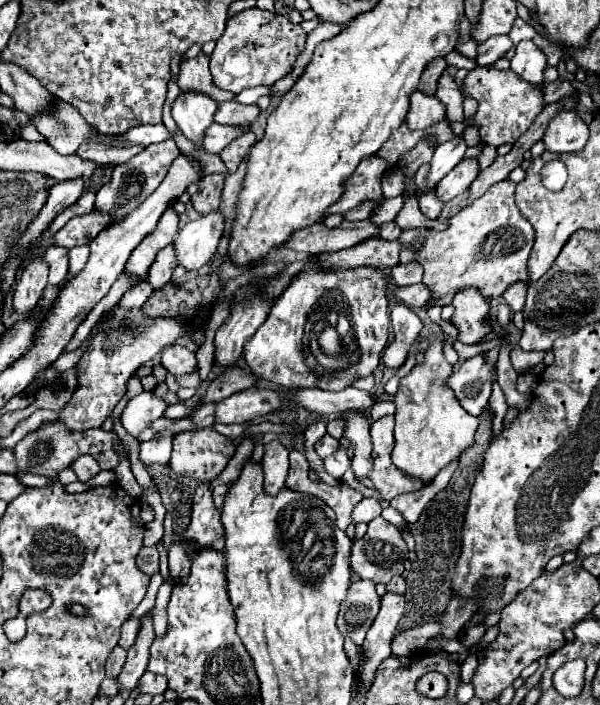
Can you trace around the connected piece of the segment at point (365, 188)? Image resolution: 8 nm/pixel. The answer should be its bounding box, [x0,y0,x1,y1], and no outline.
[328,156,388,214]

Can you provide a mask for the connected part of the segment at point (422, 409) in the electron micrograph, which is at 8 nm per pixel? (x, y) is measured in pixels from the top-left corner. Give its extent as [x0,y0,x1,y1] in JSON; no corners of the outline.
[392,336,478,484]

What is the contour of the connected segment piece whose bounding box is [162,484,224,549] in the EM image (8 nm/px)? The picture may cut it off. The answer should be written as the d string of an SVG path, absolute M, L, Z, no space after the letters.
M200 484L194 494L194 506L192 506L192 520L188 530L183 534L176 534L172 528L172 515L166 513L164 520L164 536L162 542L165 549L179 541L189 539L200 540L200 546L214 546L216 542L224 540L224 528L220 520L220 510L212 504L212 494L208 484Z

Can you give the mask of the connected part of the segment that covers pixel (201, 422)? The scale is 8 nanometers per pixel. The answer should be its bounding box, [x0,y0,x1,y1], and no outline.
[192,402,216,428]

